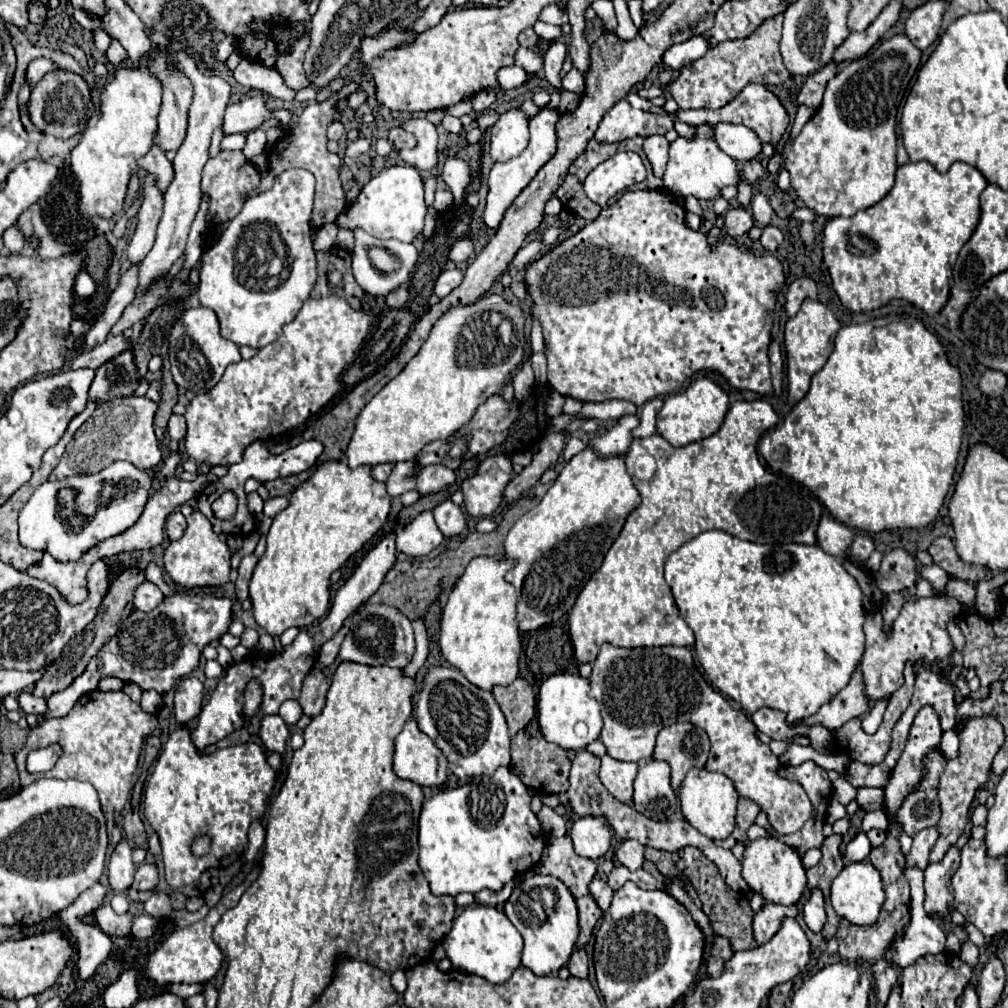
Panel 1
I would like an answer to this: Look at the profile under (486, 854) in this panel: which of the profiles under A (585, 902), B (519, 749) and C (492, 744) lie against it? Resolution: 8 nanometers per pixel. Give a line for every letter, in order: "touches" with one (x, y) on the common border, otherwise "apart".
A: apart
B: touches (518, 777)
C: touches (486, 774)

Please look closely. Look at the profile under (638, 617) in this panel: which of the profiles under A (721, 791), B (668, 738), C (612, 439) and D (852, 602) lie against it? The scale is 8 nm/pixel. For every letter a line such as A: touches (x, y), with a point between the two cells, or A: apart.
A: apart
B: apart
C: touches (629, 446)
D: touches (694, 537)

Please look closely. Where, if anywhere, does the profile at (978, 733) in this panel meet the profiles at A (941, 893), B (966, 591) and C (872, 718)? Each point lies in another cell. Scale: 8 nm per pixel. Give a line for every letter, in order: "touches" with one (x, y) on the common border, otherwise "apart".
A: touches (943, 856)
B: apart
C: apart

